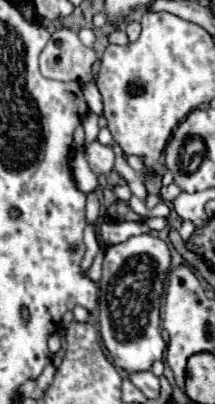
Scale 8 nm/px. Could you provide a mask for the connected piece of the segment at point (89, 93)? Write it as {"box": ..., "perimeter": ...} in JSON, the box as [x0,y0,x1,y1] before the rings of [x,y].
{"box":[83,83,103,115],"perimeter":[[[89,83],[83,87],[83,94],[90,111],[97,115],[103,114],[103,101],[99,90],[94,83]]]}

